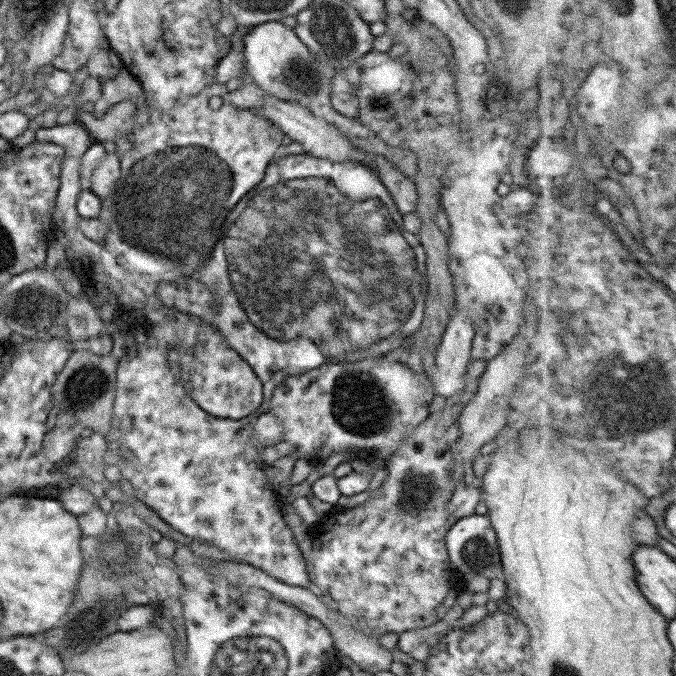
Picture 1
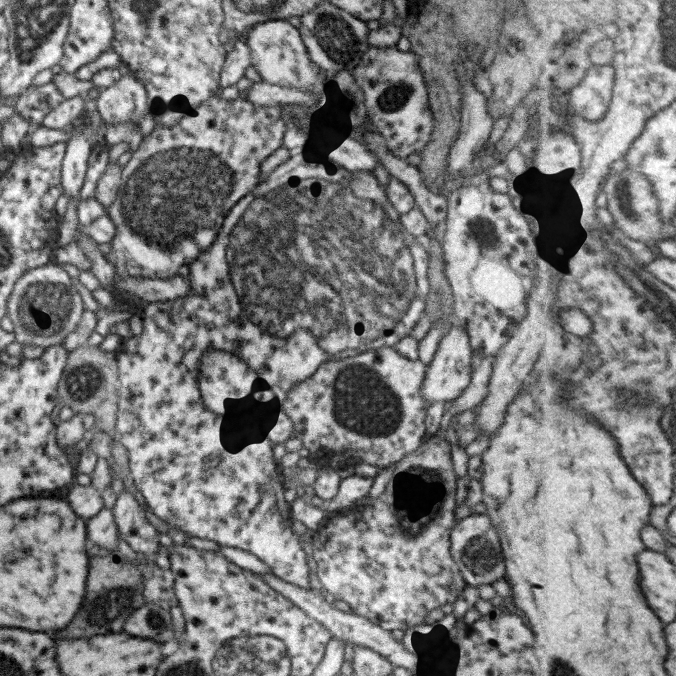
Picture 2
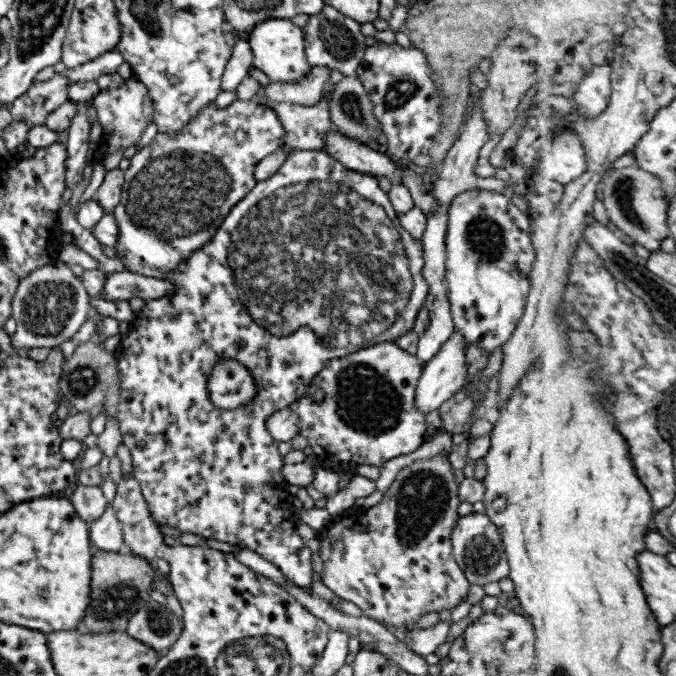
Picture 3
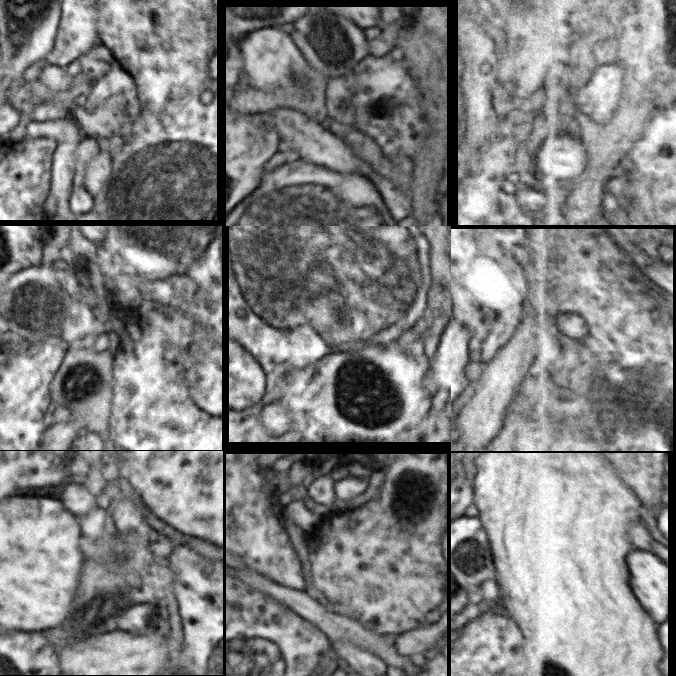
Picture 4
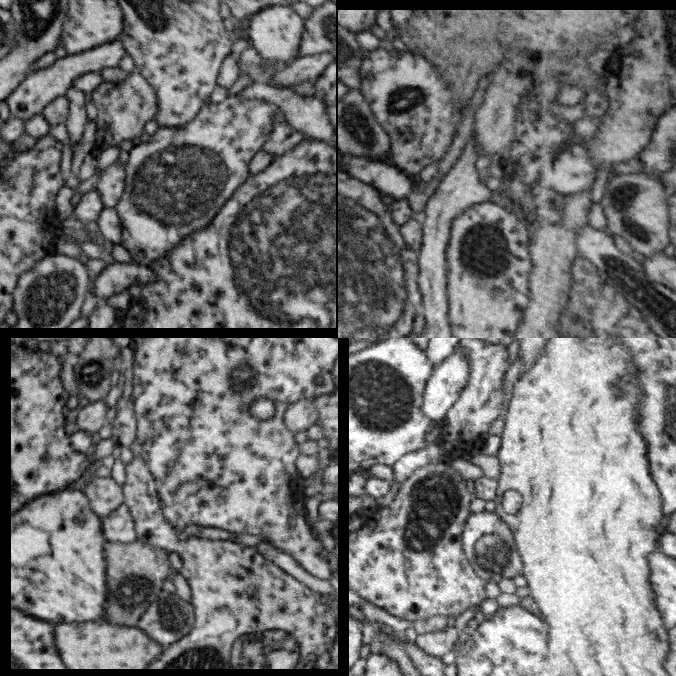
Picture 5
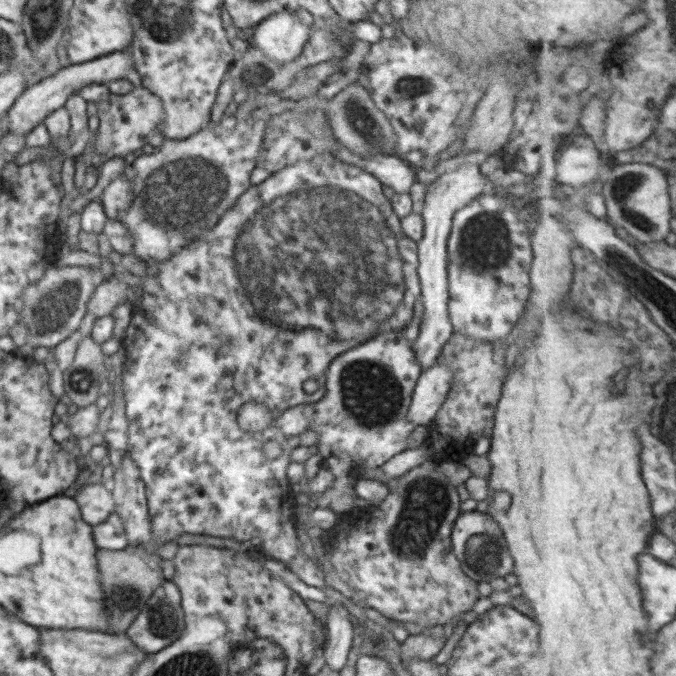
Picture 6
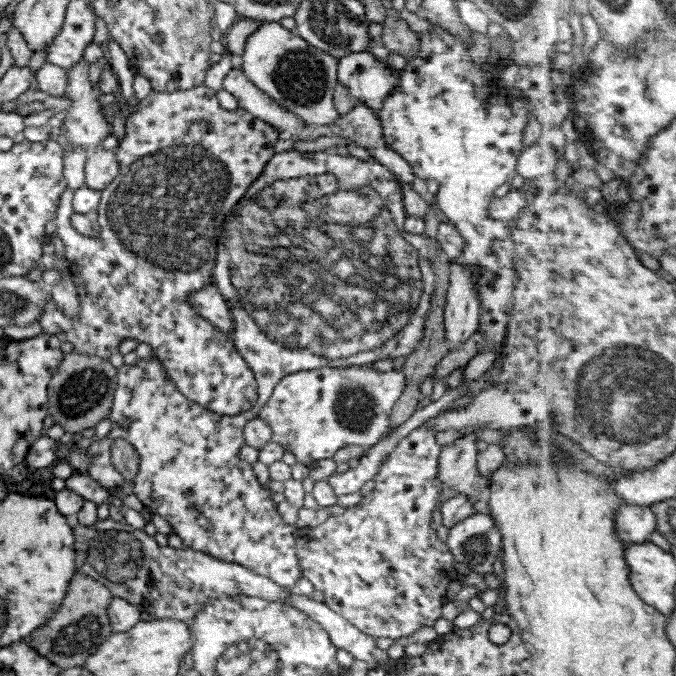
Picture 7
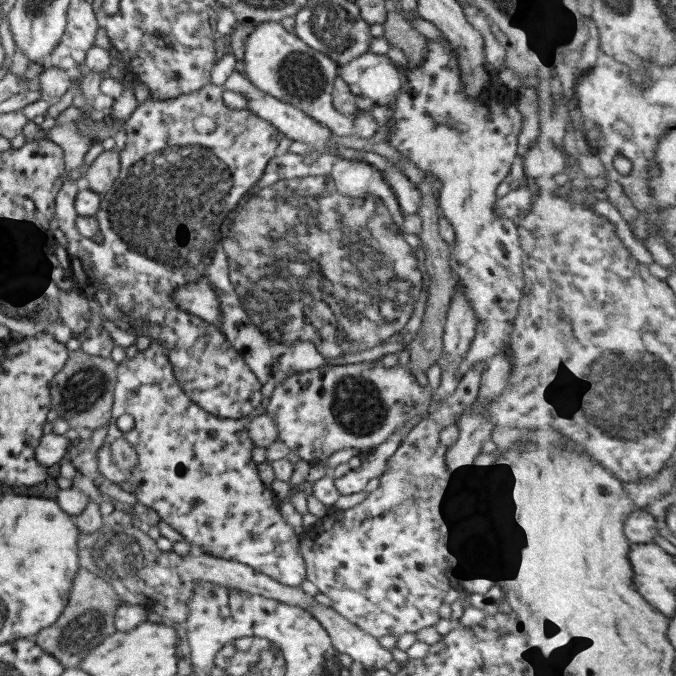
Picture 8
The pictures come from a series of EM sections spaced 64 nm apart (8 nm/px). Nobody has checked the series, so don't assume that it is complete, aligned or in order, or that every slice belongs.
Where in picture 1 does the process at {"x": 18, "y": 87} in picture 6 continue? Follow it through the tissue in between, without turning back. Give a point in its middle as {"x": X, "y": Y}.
{"x": 37, "y": 22}

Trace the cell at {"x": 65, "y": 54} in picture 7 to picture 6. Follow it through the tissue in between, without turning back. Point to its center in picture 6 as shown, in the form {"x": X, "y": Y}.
{"x": 97, "y": 23}

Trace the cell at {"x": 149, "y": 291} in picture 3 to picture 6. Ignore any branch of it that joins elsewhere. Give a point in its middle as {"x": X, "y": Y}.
{"x": 108, "y": 294}

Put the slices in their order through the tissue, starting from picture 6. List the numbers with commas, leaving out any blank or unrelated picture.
6, 5, 3, 2, 4, 1, 8, 7

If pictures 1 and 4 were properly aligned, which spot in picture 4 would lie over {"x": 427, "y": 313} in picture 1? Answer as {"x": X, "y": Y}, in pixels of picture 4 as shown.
{"x": 430, "y": 304}

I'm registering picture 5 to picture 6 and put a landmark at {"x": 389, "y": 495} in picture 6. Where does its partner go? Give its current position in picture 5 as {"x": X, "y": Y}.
{"x": 400, "y": 494}

